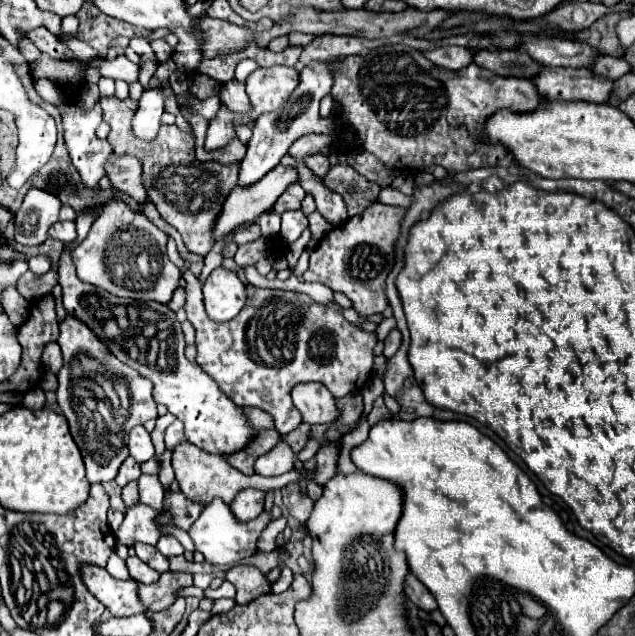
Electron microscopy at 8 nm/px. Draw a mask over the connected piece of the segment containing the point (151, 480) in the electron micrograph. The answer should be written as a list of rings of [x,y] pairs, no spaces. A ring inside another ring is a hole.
[[[142,474],[138,478],[138,488],[140,488],[140,502],[148,504],[152,508],[162,506],[164,498],[164,486],[158,480],[158,474]]]

